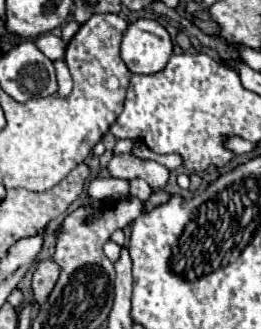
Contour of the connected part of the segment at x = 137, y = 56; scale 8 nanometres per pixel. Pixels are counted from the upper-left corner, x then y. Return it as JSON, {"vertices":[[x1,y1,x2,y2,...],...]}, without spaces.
{"vertices":[[137,19,123,33,121,57,131,73,157,73,165,67,171,53,171,37,155,19]]}

